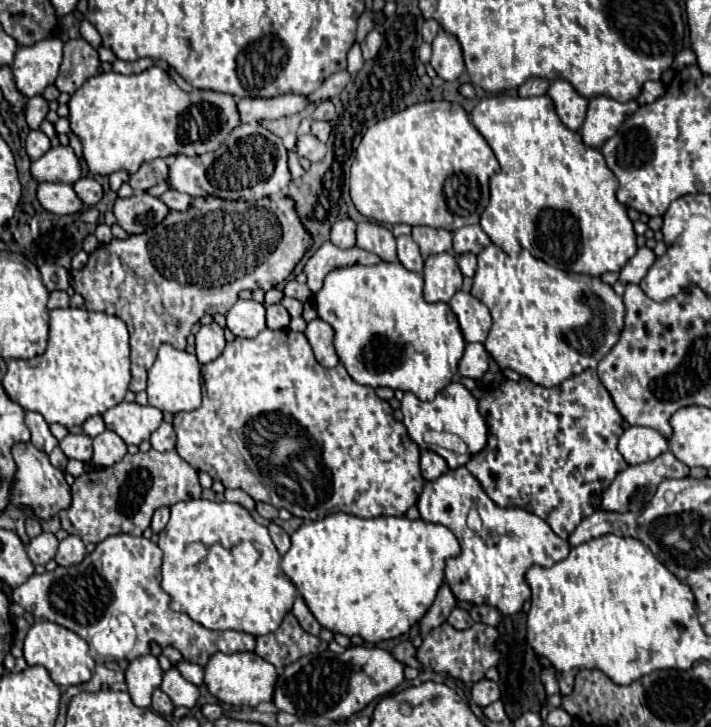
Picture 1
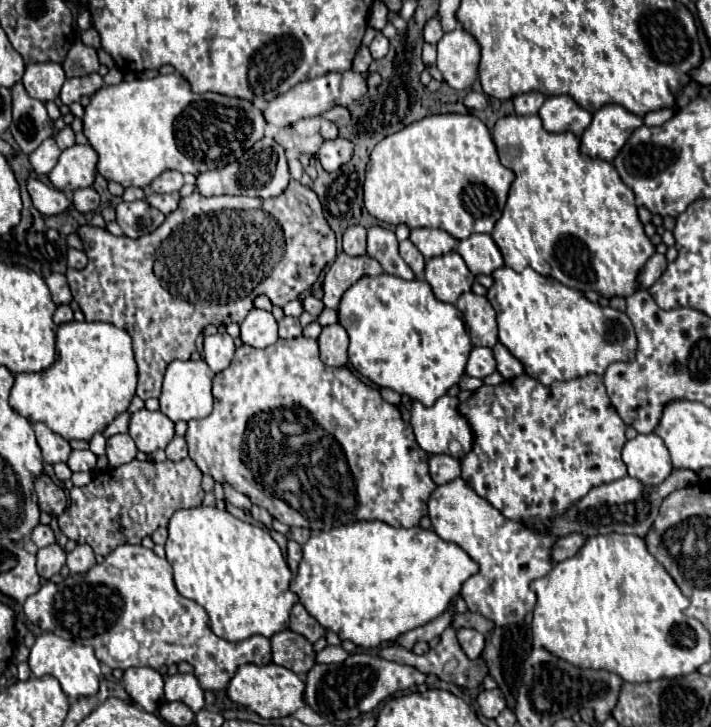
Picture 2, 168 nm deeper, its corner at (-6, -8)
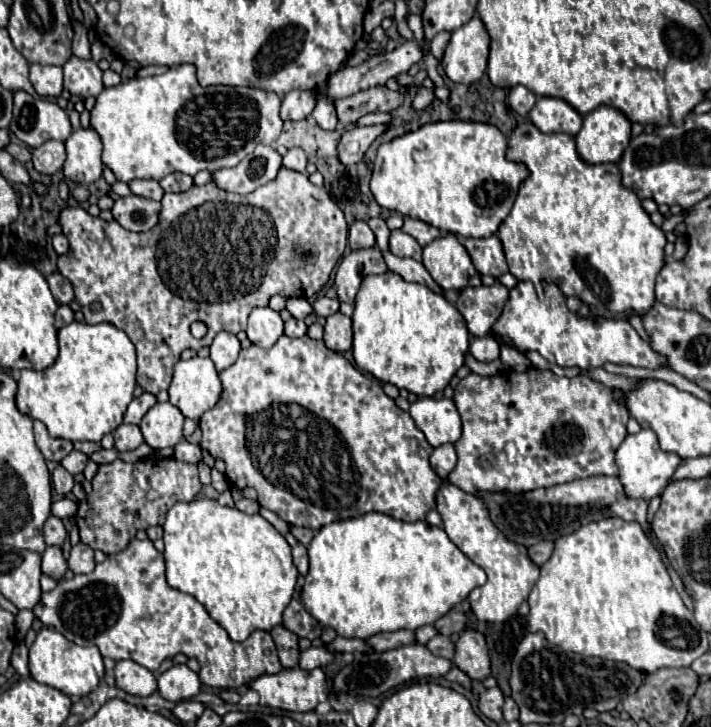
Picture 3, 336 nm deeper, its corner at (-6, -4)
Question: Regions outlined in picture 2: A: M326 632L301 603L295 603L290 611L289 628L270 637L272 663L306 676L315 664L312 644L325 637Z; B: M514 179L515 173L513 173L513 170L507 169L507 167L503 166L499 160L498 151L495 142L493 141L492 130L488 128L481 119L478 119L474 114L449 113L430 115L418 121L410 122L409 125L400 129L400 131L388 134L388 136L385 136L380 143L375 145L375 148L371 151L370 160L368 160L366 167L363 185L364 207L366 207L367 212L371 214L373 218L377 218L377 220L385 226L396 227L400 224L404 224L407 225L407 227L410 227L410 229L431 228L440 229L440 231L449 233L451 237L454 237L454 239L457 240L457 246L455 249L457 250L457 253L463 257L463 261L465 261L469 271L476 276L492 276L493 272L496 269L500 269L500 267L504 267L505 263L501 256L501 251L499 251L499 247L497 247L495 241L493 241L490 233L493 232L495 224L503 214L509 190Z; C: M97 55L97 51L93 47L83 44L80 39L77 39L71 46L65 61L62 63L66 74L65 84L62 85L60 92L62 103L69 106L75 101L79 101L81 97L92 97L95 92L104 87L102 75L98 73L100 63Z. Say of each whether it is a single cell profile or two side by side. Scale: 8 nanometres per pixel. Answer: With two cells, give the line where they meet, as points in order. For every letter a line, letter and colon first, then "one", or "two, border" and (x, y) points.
A: two, border (288, 629), (290, 628), (298, 632), (311, 644)
B: two, border (489, 234), (474, 232), (464, 239), (457, 241)
C: two, border (97, 72), (94, 71), (86, 75), (66, 78)

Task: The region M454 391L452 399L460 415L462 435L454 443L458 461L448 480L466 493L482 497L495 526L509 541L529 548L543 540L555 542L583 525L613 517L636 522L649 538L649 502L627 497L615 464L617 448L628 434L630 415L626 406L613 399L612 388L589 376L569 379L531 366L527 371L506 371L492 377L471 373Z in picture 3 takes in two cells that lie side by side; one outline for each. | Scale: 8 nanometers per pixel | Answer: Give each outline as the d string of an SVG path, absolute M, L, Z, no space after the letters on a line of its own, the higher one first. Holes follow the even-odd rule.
M531 366L530 369L523 372L506 371L501 374L485 377L471 373L468 377L461 379L454 390L453 402L460 415L462 423L462 435L457 443L454 443L456 454L458 457L457 465L448 475L449 482L463 489L466 493L477 494L481 492L487 493L525 493L534 491L535 489L550 488L554 485L562 485L569 483L575 479L586 479L593 476L618 476L619 468L615 464L615 453L617 448L627 437L627 422L630 419L629 411L626 406L619 405L612 396L612 388L609 388L596 381L592 377L585 375L577 375L575 377L559 376L553 371L540 371Z
M593 476L586 479L575 479L562 485L550 488L535 489L525 493L477 493L482 497L495 526L498 526L514 543L528 548L539 541L556 541L566 535L575 533L583 525L595 521L617 517L627 522L641 525L643 532L649 538L651 527L647 521L649 502L643 498L627 497L619 476Z

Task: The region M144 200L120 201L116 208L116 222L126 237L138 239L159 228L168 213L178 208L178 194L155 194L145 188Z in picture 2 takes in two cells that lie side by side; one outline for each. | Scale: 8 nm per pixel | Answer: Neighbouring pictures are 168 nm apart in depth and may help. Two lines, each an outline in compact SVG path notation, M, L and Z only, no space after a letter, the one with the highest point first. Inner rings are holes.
M145 188L144 193L147 203L149 203L151 207L154 207L154 209L158 209L159 212L164 213L165 216L167 216L168 213L175 212L175 209L178 208L180 199L178 194L155 194L148 192L148 188Z
M145 199L132 202L120 201L115 208L119 228L126 237L132 239L152 233L166 219L164 213L151 207Z

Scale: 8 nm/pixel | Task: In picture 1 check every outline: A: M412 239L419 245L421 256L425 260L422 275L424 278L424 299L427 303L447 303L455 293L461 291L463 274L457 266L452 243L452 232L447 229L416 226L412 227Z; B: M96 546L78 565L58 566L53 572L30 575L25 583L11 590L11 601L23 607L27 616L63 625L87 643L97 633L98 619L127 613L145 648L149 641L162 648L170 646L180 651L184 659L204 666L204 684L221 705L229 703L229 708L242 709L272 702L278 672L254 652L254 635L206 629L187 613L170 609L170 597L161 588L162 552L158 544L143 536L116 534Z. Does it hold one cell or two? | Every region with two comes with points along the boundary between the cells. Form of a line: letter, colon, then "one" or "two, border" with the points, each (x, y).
A: two, border (452, 253), (438, 252), (429, 254), (424, 258)
B: two, border (253, 652), (248, 650), (237, 652), (216, 651), (206, 661), (204, 666)

